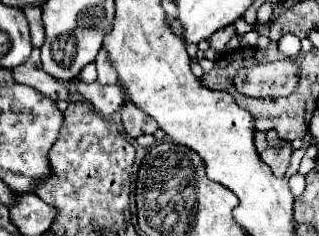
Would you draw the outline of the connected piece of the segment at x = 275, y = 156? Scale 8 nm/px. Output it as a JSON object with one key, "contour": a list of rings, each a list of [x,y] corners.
{"contour":[[[255,132],[255,146],[261,156],[261,160],[273,170],[275,176],[285,176],[291,160],[291,144],[283,142],[281,148],[273,148],[267,144],[267,132]]]}

